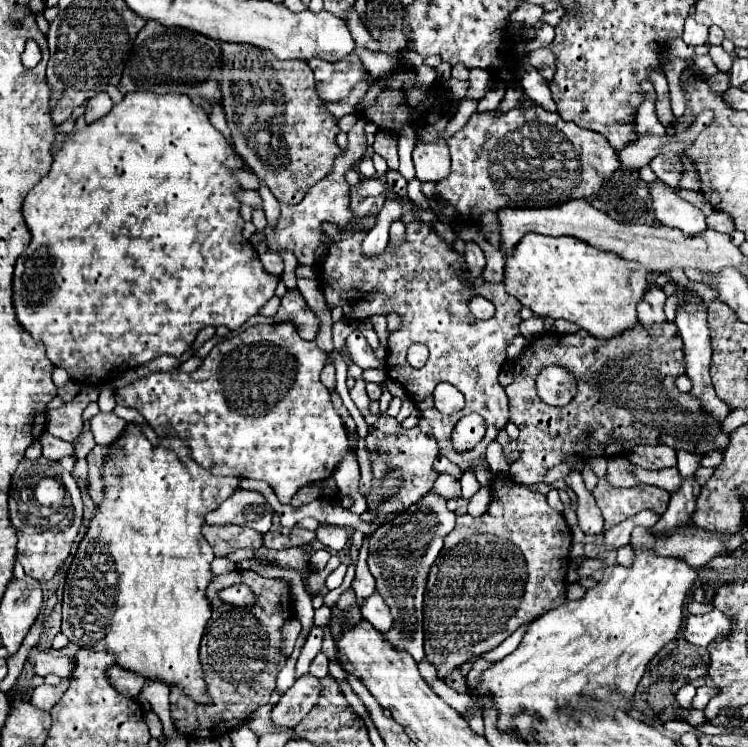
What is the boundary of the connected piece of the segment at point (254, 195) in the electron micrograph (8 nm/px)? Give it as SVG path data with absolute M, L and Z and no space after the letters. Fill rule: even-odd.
M241 189L237 195L239 195L239 201L241 201L243 205L249 205L249 207L253 207L253 209L263 209L263 203L261 203L261 197L259 197L257 191L243 191L243 189Z

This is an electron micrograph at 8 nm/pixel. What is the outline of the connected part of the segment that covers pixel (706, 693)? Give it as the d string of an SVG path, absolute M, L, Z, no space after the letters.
M701 687L701 689L697 689L697 695L695 695L695 699L693 699L693 707L695 707L695 709L705 709L707 703L709 703L709 699L711 699L713 695L717 695L717 691L711 689L711 687Z

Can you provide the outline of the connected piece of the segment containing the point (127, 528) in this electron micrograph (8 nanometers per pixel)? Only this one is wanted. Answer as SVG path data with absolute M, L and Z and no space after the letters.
M129 423L123 437L111 443L109 449L111 455L103 463L105 499L101 509L95 511L89 531L67 571L61 633L77 647L113 653L119 667L139 673L145 683L161 681L165 685L177 685L189 699L207 705L211 697L207 695L203 667L199 663L199 641L211 617L205 589L213 579L211 561L215 555L201 535L201 527L205 515L237 491L239 479L215 477L191 457L185 463L175 451L163 445L151 445L137 423Z

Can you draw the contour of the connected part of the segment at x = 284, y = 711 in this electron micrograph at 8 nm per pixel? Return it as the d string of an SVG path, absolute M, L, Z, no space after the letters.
M305 675L295 681L293 689L287 689L281 701L271 711L271 721L279 727L293 729L315 705L319 697L319 679L313 675Z

